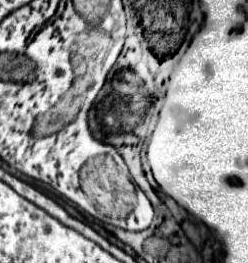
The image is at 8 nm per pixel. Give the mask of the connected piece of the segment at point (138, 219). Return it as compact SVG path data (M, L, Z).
M137 189L137 205L125 219L111 219L111 225L127 229L127 231L143 231L153 221L153 207L149 199L143 195L143 191Z

